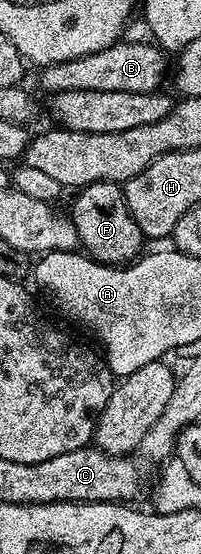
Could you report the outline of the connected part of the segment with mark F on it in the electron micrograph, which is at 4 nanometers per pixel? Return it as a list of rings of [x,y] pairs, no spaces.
[[[93,182],[77,191],[68,217],[74,223],[81,249],[106,266],[123,267],[143,253],[144,239],[126,203],[125,189],[117,182]]]

